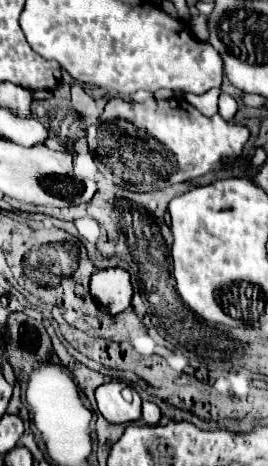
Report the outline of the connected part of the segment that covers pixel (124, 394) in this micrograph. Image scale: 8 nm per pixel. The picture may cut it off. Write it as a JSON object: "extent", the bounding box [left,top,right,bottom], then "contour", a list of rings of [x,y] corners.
{"extent":[95,380,141,424],"contour":[[[111,380],[107,384],[101,384],[95,390],[95,398],[101,416],[111,424],[127,424],[141,418],[141,398],[125,382]]]}

